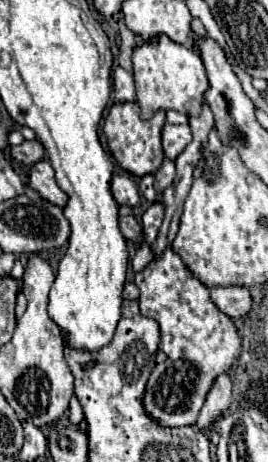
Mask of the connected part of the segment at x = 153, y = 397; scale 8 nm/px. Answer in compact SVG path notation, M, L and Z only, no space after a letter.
M168 248L158 260L150 262L142 272L136 274L136 286L140 288L140 312L148 318L154 318L160 324L160 350L166 352L166 362L156 364L150 380L146 384L144 394L144 406L146 412L160 422L162 426L188 426L196 424L198 412L206 402L206 396L214 384L214 380L236 366L236 360L240 356L240 336L236 332L236 326L230 316L218 310L218 306L210 298L210 290L198 282L186 268L186 264L180 260L178 254Z

